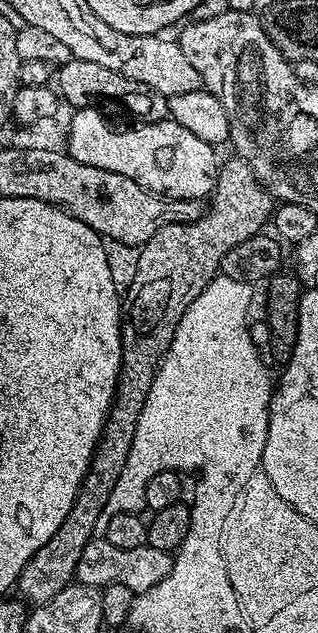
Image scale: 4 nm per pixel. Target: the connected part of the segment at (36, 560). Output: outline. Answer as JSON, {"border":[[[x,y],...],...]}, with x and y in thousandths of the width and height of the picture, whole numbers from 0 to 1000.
{"border":[[[723,248],[711,261],[704,256],[692,262],[682,288],[635,343],[585,355],[538,352],[525,359],[500,359],[500,365],[487,365],[487,371],[475,371],[475,378],[428,395],[431,420],[418,425],[418,445],[396,457],[390,452],[381,471],[381,585],[368,626],[305,695],[280,749],[248,769],[211,820],[198,820],[186,839],[173,839],[173,845],[160,845],[160,852],[148,852],[148,858],[97,877],[53,912],[50,935],[66,935],[63,942],[94,957],[142,956],[173,946],[186,934],[233,923],[261,864],[296,853],[296,829],[349,782],[349,769],[399,728],[399,719],[412,719],[437,656],[456,646],[506,569],[544,547],[563,504],[686,436],[695,406],[714,403],[726,390],[811,373],[862,338],[865,313],[855,306],[811,289],[761,248]]]}

